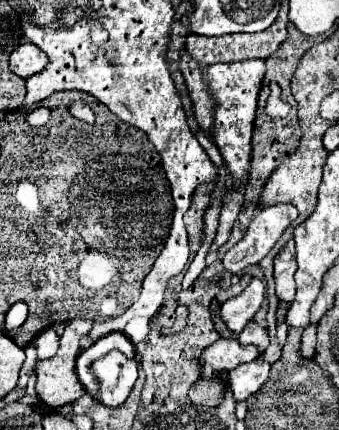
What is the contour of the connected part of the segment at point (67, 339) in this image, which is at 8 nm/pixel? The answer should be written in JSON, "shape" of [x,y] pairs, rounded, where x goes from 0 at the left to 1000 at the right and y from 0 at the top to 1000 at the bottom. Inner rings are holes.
{"shape":[[[224,740],[224,744],[206,744],[195,753],[195,767],[189,777],[177,781],[177,809],[171,809],[171,823],[147,837],[118,837],[106,847],[106,912],[112,921],[153,949],[177,949],[177,944],[195,944],[195,940],[212,940],[224,926],[236,926],[248,916],[248,898],[236,893],[230,874],[224,874],[224,833],[236,823],[236,786],[254,781],[271,763],[271,749],[265,744],[248,744],[248,740]]]}

